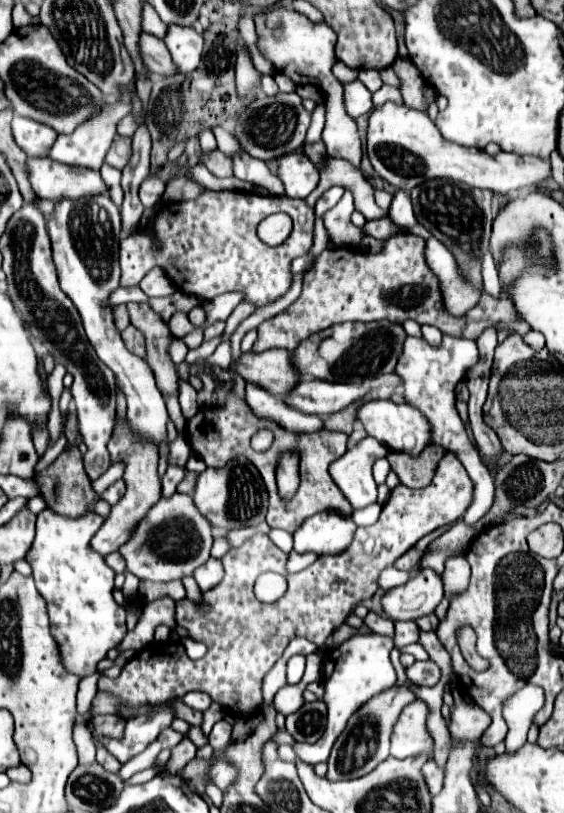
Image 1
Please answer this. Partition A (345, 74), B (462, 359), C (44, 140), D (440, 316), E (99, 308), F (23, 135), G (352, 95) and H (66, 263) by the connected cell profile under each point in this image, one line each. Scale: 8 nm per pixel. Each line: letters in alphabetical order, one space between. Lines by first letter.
A
B
C F
D
E H
G

